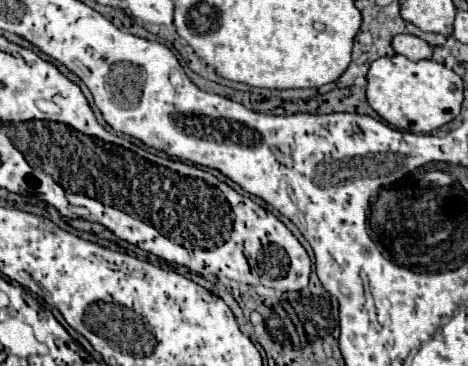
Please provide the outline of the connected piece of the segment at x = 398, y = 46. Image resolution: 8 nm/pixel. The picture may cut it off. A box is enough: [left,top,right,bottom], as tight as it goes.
[392,34,432,60]

